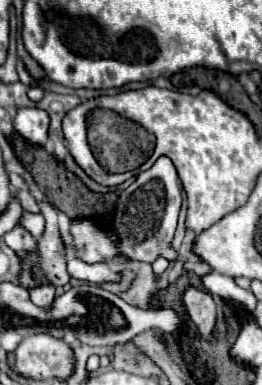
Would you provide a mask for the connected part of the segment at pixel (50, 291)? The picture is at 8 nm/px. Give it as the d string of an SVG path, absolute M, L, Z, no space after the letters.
M44 284L44 286L34 286L28 290L30 298L36 306L50 306L50 302L54 300L54 286L52 284Z

